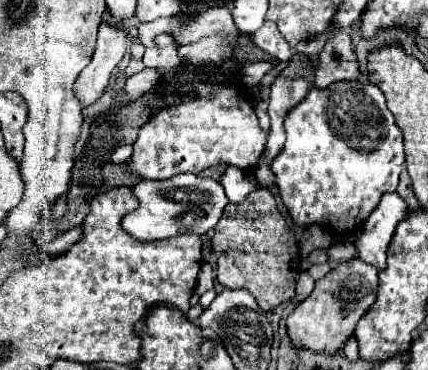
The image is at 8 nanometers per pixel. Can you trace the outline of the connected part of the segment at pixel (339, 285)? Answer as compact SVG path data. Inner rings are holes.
M352 258L330 270L322 280L316 280L312 294L296 306L286 320L290 342L298 350L310 350L314 354L336 354L354 336L358 318L366 314L374 304L378 290L378 272L374 266Z

